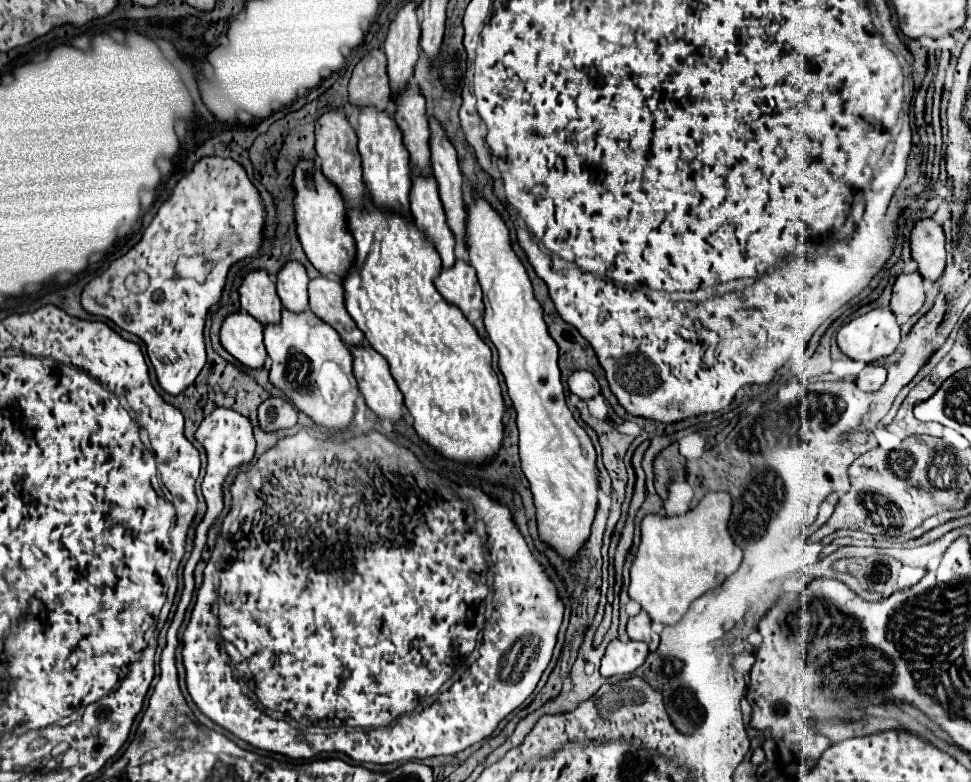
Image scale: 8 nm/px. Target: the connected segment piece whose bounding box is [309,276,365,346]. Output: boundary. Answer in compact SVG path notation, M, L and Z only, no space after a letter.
M319 276L309 282L309 308L335 328L347 346L365 344L365 336L343 306L343 286L337 278Z

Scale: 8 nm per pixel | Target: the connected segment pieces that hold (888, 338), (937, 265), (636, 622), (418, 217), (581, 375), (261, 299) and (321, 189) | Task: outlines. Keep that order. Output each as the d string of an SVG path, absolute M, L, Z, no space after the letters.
M875 308L857 316L837 332L837 344L851 360L871 364L895 352L899 346L899 324L895 314L885 308Z
M923 218L911 230L911 256L919 264L919 274L935 282L945 270L945 234L939 222Z
M643 610L637 616L629 618L629 622L627 622L627 634L629 634L631 640L645 642L649 646L649 650L655 650L657 644L659 644L659 636L651 628L651 618Z
M415 168L411 170L409 202L417 228L423 230L429 240L435 242L435 248L443 260L443 268L451 268L455 262L453 232L449 230L445 212L441 210L437 182L431 172L421 172Z
M575 370L567 378L567 386L569 386L571 394L575 394L575 396L579 396L583 400L595 398L601 392L597 378L591 372L587 372L587 370Z
M251 270L239 286L241 310L251 314L263 326L281 318L283 304L277 296L275 284L265 270Z
M299 160L293 168L293 208L295 208L295 222L297 222L297 238L303 246L305 256L321 274L335 274L343 278L343 272L355 260L355 242L347 230L345 222L345 202L341 192L333 182L325 178L319 166L313 160Z

